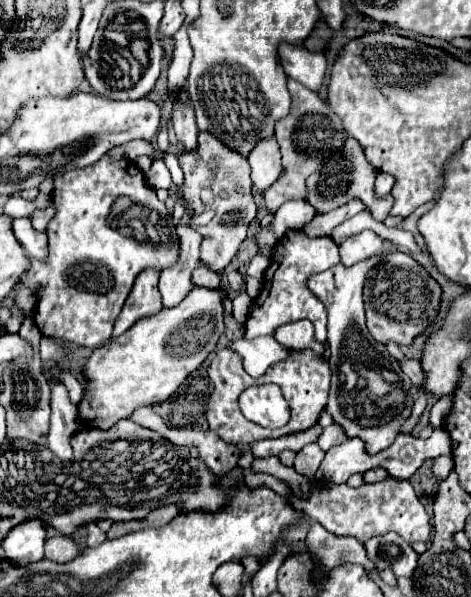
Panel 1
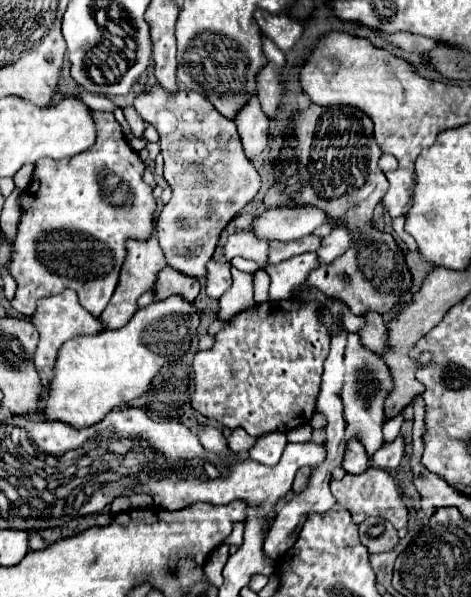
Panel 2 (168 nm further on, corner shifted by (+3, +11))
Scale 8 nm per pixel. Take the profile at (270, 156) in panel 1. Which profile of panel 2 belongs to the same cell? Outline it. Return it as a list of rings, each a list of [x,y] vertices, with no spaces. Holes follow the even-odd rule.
[[[250,96],[250,100],[236,112],[232,120],[238,128],[248,158],[260,154],[268,146],[268,116],[262,112],[256,96]]]

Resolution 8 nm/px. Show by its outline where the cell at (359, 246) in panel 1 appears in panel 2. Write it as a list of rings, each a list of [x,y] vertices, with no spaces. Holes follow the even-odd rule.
[[[334,228],[326,238],[322,238],[322,244],[318,248],[318,260],[322,264],[328,264],[332,260],[336,260],[338,256],[342,256],[352,242],[352,234],[346,228]]]

